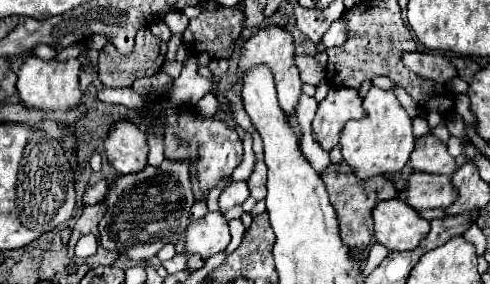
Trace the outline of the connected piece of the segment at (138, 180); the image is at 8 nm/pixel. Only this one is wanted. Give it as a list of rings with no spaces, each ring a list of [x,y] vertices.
[[[163,162],[161,168],[147,166],[137,176],[119,176],[109,190],[107,214],[99,224],[99,242],[107,250],[119,250],[123,258],[135,262],[151,260],[165,244],[175,242],[187,228],[189,210],[195,204],[189,182],[189,164]]]

